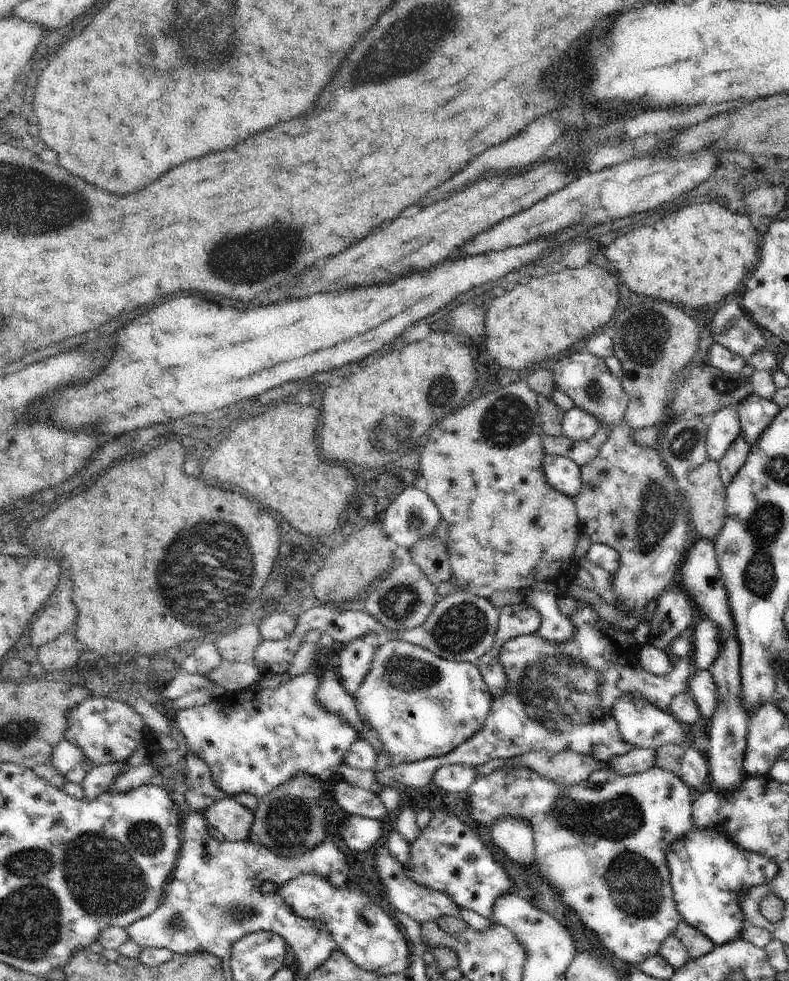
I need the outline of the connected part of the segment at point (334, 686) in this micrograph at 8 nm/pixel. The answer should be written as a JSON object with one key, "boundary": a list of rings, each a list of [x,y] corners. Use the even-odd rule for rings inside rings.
{"boundary":[[[325,670],[321,676],[321,686],[317,690],[317,704],[323,706],[327,712],[333,712],[345,718],[357,732],[361,730],[363,722],[357,714],[355,700],[343,690],[339,678],[333,676],[331,670]]]}

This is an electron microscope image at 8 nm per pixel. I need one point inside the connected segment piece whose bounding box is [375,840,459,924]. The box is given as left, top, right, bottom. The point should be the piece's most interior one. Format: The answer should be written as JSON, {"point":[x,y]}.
{"point":[422,904]}

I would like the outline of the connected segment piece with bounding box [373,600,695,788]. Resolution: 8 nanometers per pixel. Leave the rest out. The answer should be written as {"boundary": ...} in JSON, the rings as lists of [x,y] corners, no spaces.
{"boundary":[[[575,600],[575,612],[569,616],[575,632],[571,634],[571,640],[567,644],[551,644],[549,640],[533,634],[533,636],[519,636],[513,638],[509,642],[505,642],[501,646],[499,652],[499,664],[505,668],[505,676],[507,676],[507,686],[505,692],[501,694],[501,698],[493,700],[489,714],[485,718],[483,728],[473,734],[469,740],[465,740],[463,744],[459,744],[455,750],[451,750],[449,754],[445,754],[443,758],[425,758],[421,762],[413,762],[413,764],[389,764],[383,770],[375,770],[375,780],[379,786],[383,788],[401,788],[401,786],[425,786],[427,782],[431,782],[433,774],[441,768],[441,766],[453,766],[453,764],[471,764],[475,768],[481,768],[485,762],[493,760],[493,758],[517,758],[517,756],[525,756],[531,752],[559,752],[559,750],[571,750],[573,754],[585,756],[585,758],[595,758],[599,762],[609,760],[609,758],[617,758],[623,756],[627,752],[627,746],[623,746],[619,730],[617,730],[617,722],[611,716],[611,706],[613,702],[617,702],[619,698],[643,698],[643,702],[653,704],[655,708],[669,712],[671,700],[677,694],[687,692],[689,688],[689,666],[693,664],[693,652],[689,650],[685,656],[681,656],[675,666],[669,670],[669,674],[665,676],[653,676],[649,672],[645,672],[639,664],[639,650],[641,646],[635,642],[633,638],[633,630],[621,630],[615,628],[607,622],[603,622],[595,610],[589,604],[583,604],[581,600]]]}

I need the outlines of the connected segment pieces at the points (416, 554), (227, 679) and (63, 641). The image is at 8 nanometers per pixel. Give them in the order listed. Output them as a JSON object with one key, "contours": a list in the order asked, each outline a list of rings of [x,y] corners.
{"contours":[[[[435,536],[433,540],[417,542],[411,552],[413,564],[417,564],[421,572],[437,586],[443,582],[449,582],[453,576],[453,570],[449,568],[447,558],[449,558],[447,548],[439,540],[435,540]]],[[[221,660],[221,664],[207,674],[207,678],[215,682],[215,686],[223,686],[227,692],[241,692],[253,688],[261,680],[261,676],[265,674],[255,666],[255,660],[249,660],[245,664]]],[[[67,632],[59,640],[39,648],[37,656],[47,672],[65,672],[75,668],[83,654],[75,646],[75,632]]]]}

